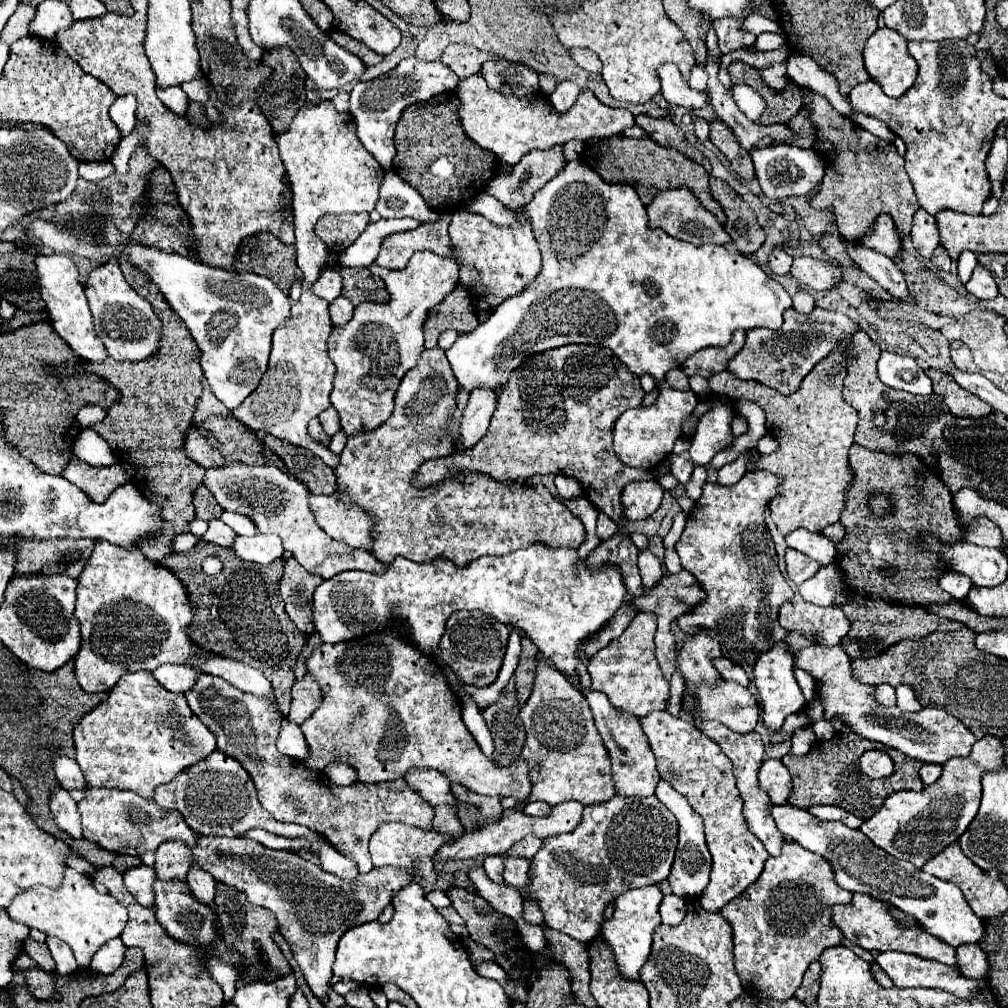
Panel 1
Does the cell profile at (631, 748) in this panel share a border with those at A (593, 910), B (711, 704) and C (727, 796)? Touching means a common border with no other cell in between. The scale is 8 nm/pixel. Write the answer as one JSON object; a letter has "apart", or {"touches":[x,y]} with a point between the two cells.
{"A":{"touches":[635,796]},"B":"apart","C":{"touches":[650,748]}}

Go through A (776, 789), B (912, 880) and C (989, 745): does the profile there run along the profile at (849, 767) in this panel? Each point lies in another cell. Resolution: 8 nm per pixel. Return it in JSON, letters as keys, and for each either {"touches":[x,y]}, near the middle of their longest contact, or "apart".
{"A":{"touches":[791,779]},"B":{"touches":[827,804]},"C":{"touches":[889,796]}}

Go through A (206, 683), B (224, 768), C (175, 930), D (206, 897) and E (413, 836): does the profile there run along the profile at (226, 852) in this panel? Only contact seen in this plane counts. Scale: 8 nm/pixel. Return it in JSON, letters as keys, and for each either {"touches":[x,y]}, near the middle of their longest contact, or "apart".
{"A":{"touches":[367,872]},"B":{"touches":[220,835]},"C":{"touches":[170,879]},"D":{"touches":[201,868]},"E":{"touches":[391,865]}}

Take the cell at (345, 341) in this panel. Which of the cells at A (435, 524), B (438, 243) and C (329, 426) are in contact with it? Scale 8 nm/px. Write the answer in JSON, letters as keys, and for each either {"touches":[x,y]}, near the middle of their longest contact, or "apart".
{"A":{"touches":[400,384]},"B":{"touches":[411,257]},"C":{"touches":[337,414]}}

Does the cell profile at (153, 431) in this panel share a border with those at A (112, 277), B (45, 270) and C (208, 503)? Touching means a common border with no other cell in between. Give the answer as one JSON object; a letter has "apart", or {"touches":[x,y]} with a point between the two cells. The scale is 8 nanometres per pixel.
{"A":{"touches":[153,310]},"B":{"touches":[96,361]},"C":{"touches":[193,501]}}

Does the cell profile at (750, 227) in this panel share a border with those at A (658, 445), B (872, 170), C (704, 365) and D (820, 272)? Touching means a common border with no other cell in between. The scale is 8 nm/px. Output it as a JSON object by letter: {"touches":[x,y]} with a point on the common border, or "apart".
{"A":{"touches":[739,252]},"B":"apart","C":"apart","D":"apart"}

